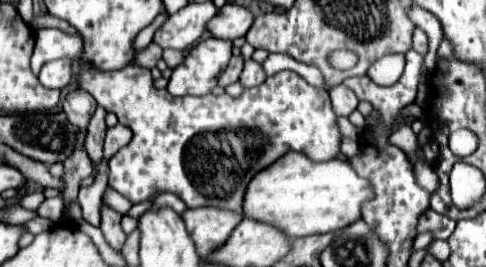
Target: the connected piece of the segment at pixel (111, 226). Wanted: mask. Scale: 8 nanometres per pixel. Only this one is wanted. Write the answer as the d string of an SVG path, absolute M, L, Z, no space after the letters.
M102 202L102 208L100 208L100 214L102 214L100 230L104 232L106 242L108 242L112 248L120 250L120 246L124 244L124 238L126 238L126 234L124 234L122 228L120 228L120 218L122 218L122 214L116 212L116 210L112 210L112 208L106 206L104 202Z

